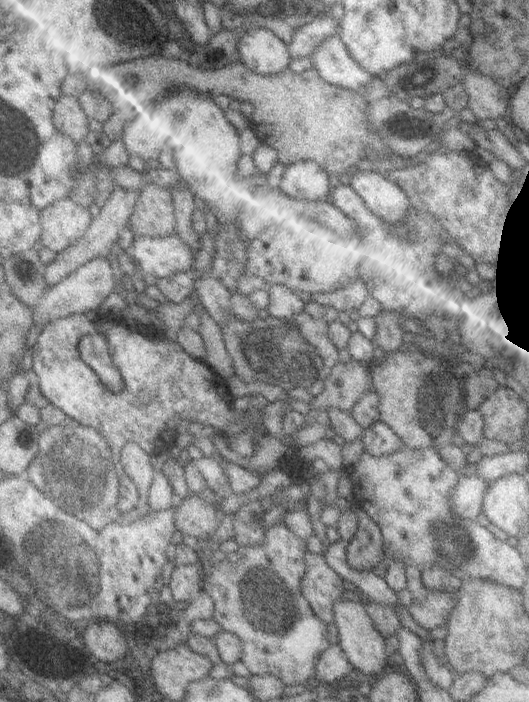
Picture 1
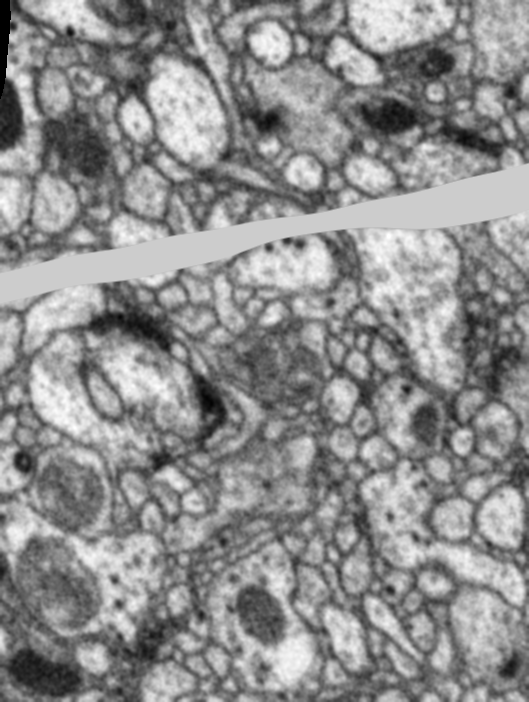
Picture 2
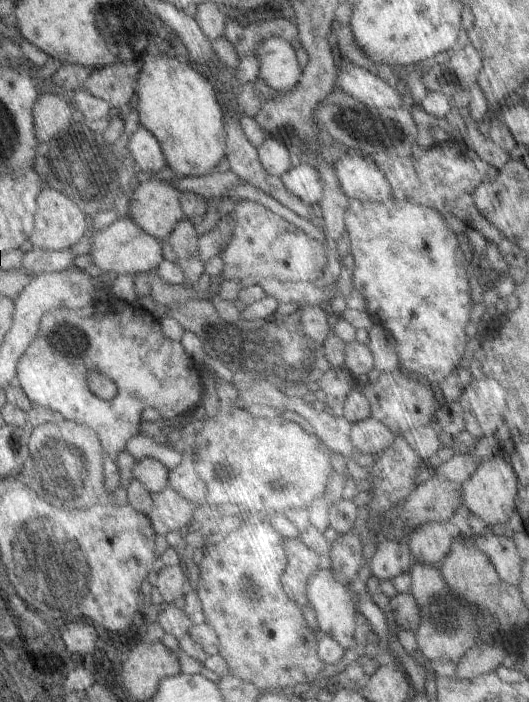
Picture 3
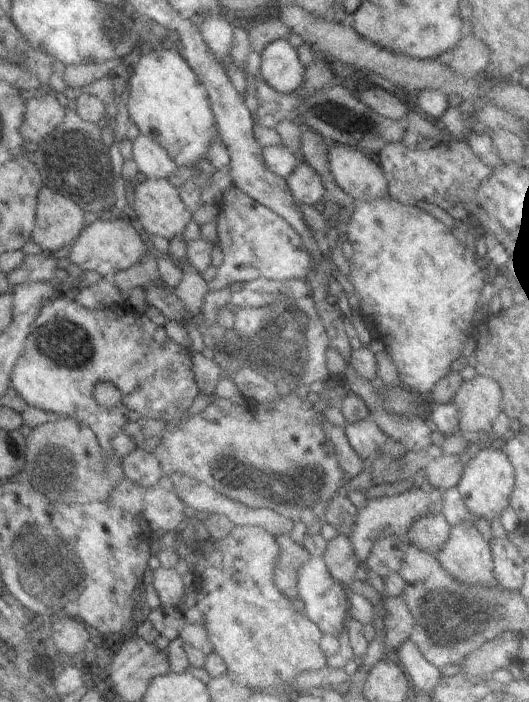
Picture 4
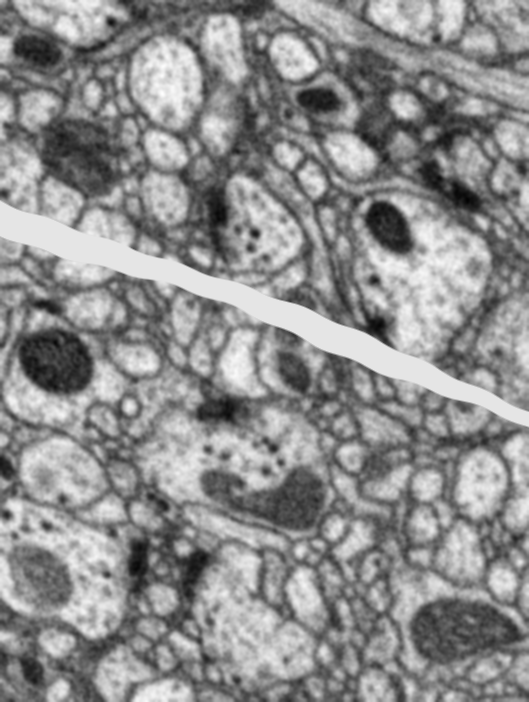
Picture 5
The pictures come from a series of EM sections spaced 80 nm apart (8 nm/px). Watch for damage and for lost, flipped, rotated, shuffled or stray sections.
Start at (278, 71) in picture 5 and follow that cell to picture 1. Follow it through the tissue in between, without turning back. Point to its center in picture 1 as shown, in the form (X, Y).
(263, 53)

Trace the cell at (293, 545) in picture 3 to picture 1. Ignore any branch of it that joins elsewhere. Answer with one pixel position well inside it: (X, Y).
(320, 588)

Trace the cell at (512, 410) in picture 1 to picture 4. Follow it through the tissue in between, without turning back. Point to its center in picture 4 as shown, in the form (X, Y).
(478, 401)

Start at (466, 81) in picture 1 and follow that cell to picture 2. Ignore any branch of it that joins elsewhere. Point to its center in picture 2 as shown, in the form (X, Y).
(487, 100)

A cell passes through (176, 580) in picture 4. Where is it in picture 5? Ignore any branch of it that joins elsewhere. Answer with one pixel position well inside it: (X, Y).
(164, 601)

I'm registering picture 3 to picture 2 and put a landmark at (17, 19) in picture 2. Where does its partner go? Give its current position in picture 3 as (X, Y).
(22, 45)

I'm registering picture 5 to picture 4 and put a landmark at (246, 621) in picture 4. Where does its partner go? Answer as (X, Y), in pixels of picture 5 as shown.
(242, 631)

